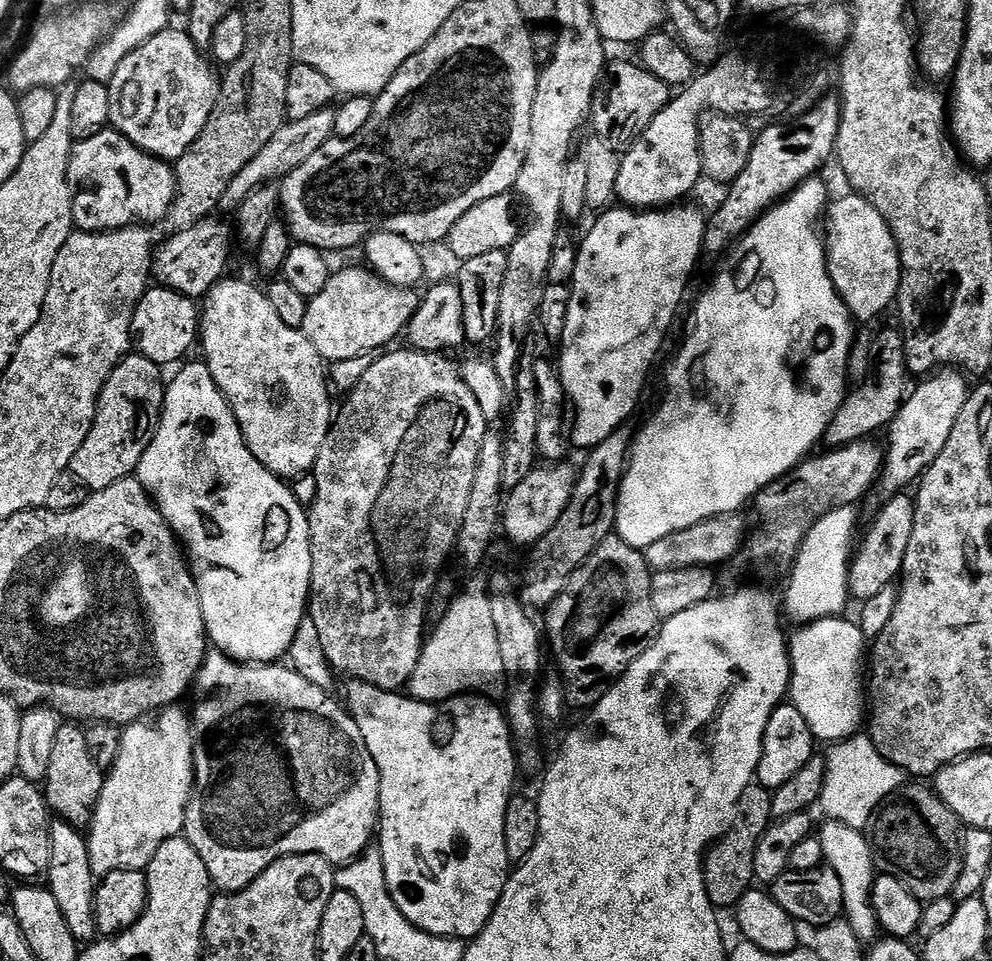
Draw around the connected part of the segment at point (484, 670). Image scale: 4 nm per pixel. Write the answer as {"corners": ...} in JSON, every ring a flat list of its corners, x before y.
{"corners":[[476,584,455,597,449,603,447,612,435,621,436,629,431,629,425,639,424,648,420,651,418,666,414,666,414,674,406,685,407,695,413,700,421,700,427,704,438,704,441,700,449,700,452,696,461,694,492,694,505,687,505,678,502,666,501,651,498,650,497,631,494,628,487,591]]}

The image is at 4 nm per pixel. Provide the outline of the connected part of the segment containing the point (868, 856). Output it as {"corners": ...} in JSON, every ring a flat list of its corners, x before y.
{"corners":[[825,819,823,823,821,828,819,825,818,835,822,842,827,867,832,868,834,874,838,874,839,880,842,881,843,919,848,920,850,926,854,926,854,934,858,934,860,940,875,941,881,931,872,905,872,887,877,878,878,869,876,858,868,844,868,837,861,829,851,828,838,820]]}

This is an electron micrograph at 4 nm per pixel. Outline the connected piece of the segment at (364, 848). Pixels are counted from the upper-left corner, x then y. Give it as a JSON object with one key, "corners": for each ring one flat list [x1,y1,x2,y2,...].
{"corners":[[219,650,209,651,204,657,200,672,196,675,195,691,216,692,205,704,196,708,196,713,191,713,190,719,194,725,194,762,196,763,196,786,192,789,192,797,186,810,184,819,183,837,198,850,198,858,206,862,206,870,210,874,213,885,221,893,240,892,262,870,266,870,274,861,283,856,295,856,298,852,318,852,333,854,336,852,335,863,343,866,351,864,365,852,369,851,374,833,378,828,380,818,380,771,370,754,366,750,366,738,362,738,362,730,358,730,358,722,349,714,347,707,340,704,331,695,331,691,314,686,314,682,306,682,302,674,298,674,283,663,271,664,242,664,239,660,231,660,228,655]]}

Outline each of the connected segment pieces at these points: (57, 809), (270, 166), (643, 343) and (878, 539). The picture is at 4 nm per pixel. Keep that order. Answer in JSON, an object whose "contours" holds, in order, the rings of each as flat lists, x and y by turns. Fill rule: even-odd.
{"contours":[[[76,722,61,723,58,734,54,734,54,754,50,757,50,770,42,782,44,799,47,800,49,809,59,819,68,821,76,828,87,829,92,823,92,814,102,794,105,775,105,769,100,768,94,758,90,758,84,728]],[[335,107,323,108,306,118,284,123,278,134,274,134,274,138,270,138,270,142,266,142,266,146,262,146,262,150,258,150,258,154,254,154,254,158,250,158,250,162,246,162,246,166,242,166,238,174,234,174,234,180,230,182,230,186,226,186,226,192,222,194,219,211,235,213,236,209,242,206,242,202,246,202,250,190,254,190,260,184,276,182,290,175,298,166,302,166,302,162,306,162,306,158,310,158,310,154,322,150,322,146,326,146,326,142,336,136,335,113]],[[612,206,601,211,596,220,596,225,588,232,584,241,579,241,574,266,574,278,572,279,572,293,570,294,570,306,566,310,566,330,560,335,558,347,560,347,560,360,558,359,558,371,560,381,564,387,567,403,570,405,570,444,583,450,591,450,600,445,610,434,614,434,620,428,629,423,628,415,636,408,640,395,644,392,644,383,648,380,648,371,676,320,676,311,684,300,684,291,696,272,696,263,704,252,704,230,706,216,703,216,696,208,680,208,684,206,668,206,663,210,637,210,627,206]],[[897,494,887,497,883,502,885,504,877,510,872,525,865,532,863,529,862,539,848,565,848,590,855,599,857,596,857,601,860,602,878,594,885,586,897,583,902,562,906,558,910,533,914,531,916,502,911,495]]]}

